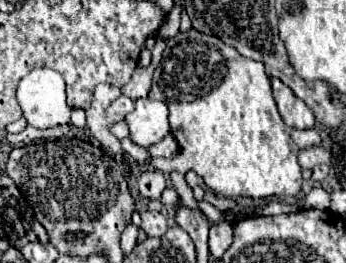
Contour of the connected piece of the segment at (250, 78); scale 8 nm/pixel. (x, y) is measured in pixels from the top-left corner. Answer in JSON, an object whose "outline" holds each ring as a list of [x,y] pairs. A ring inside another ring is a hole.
{"outline":[[[191,28],[167,40],[149,92],[149,98],[155,100],[155,96],[167,96],[169,124],[181,152],[164,161],[151,157],[131,138],[123,138],[123,150],[137,162],[150,159],[150,164],[161,172],[177,170],[187,174],[193,170],[203,178],[207,188],[225,198],[295,198],[301,194],[303,178],[297,162],[299,148],[279,116],[263,62],[247,60],[219,38]]]}

